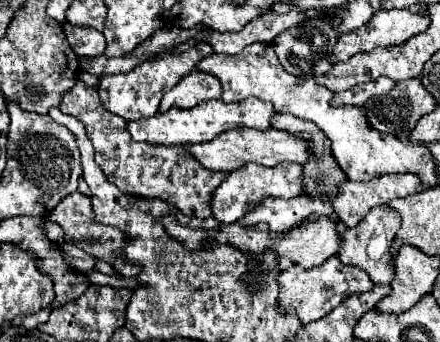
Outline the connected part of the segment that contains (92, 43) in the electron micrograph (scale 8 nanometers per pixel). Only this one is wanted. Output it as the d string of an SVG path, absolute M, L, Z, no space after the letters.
M65 27L67 41L71 49L81 55L101 55L105 51L105 37L95 29L81 29L81 27Z

